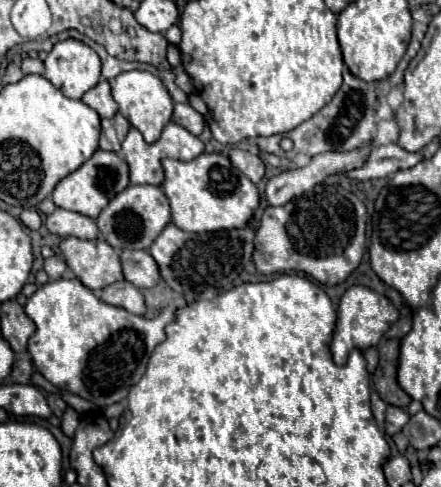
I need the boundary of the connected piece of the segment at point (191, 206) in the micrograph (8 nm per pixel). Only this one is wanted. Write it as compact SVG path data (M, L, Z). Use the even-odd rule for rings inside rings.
M202 153L192 161L162 159L164 183L162 191L170 201L172 223L182 231L204 233L220 229L244 227L252 213L258 209L260 197L256 185L240 173L228 157L220 153Z

